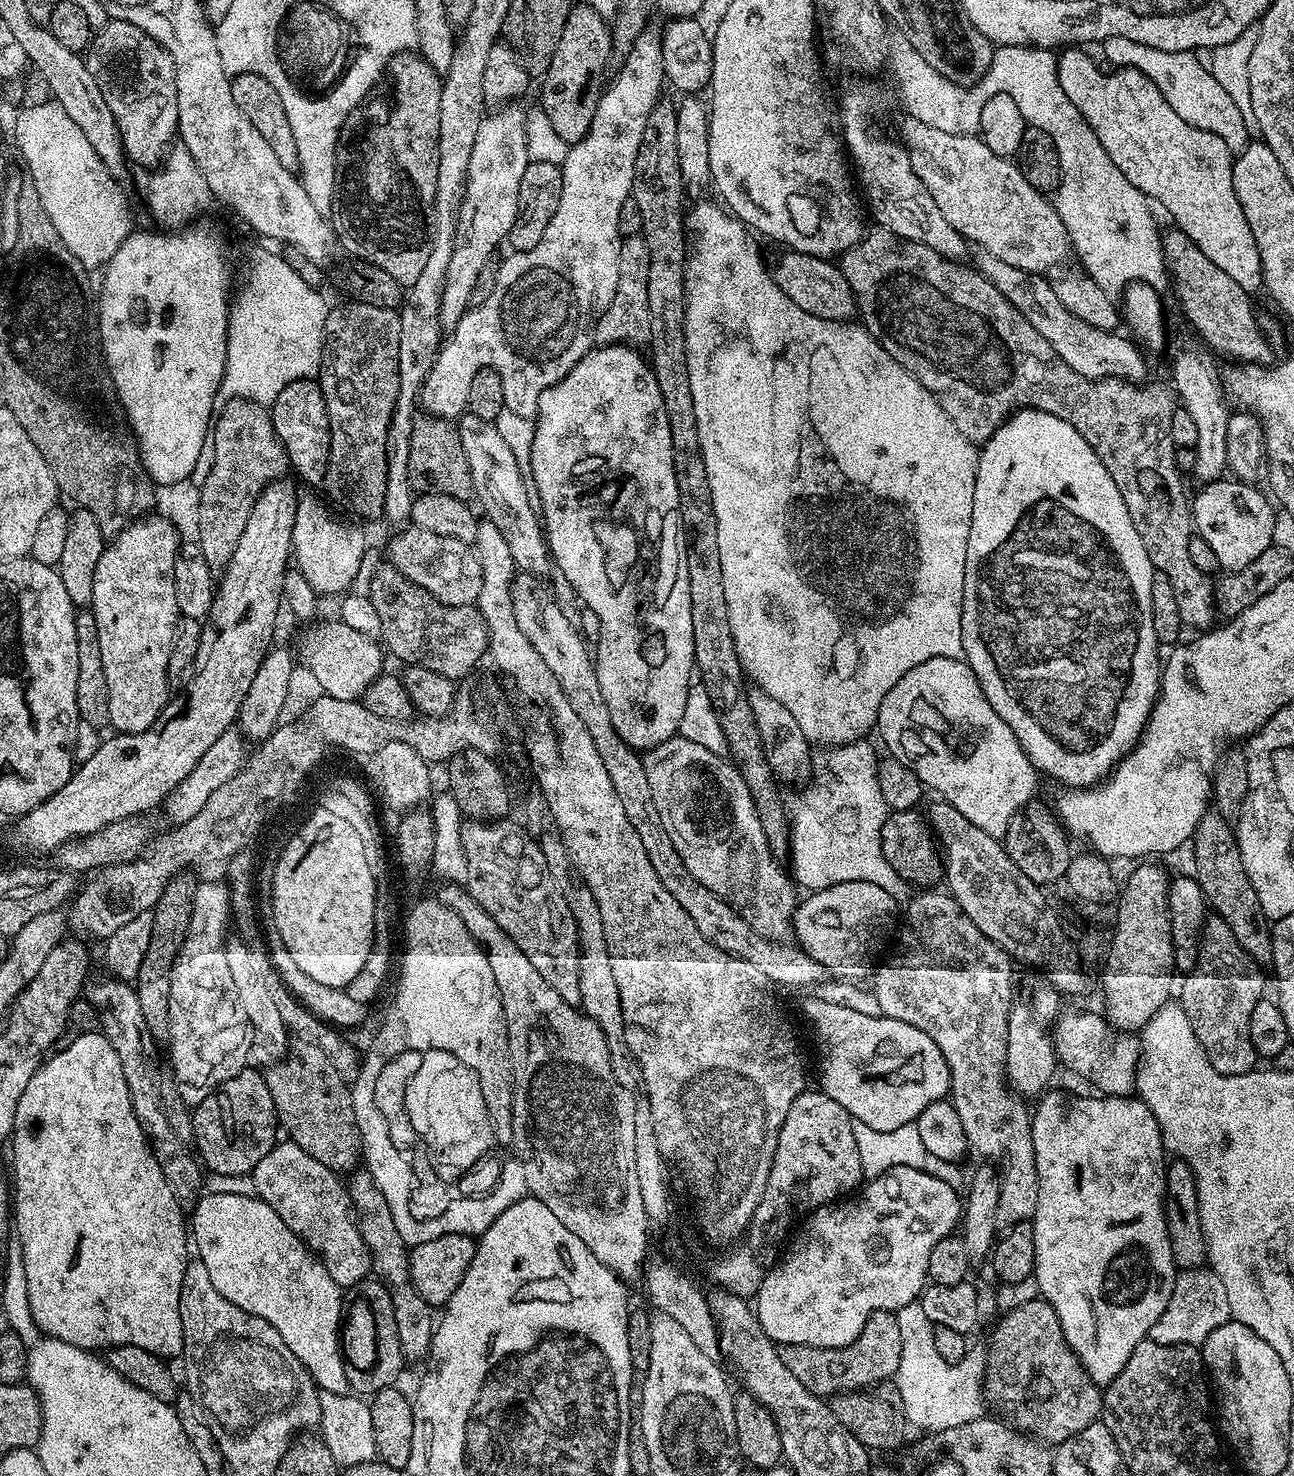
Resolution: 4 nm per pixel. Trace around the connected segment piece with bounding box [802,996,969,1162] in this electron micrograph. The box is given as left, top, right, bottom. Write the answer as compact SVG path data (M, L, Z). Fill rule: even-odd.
M813 996L807 998L802 1010L809 1024L814 1027L820 1062L820 1090L838 1102L853 1120L861 1121L872 1130L886 1133L898 1130L899 1126L916 1123L918 1134L922 1134L922 1146L926 1146L934 1158L963 1161L964 1152L969 1151L968 1139L962 1130L962 1118L958 1118L958 1110L945 1099L951 1091L952 1079L946 1060L934 1040L916 1026L889 1016L867 1016Z

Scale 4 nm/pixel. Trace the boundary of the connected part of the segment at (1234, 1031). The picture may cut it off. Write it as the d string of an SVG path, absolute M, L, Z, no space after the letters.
M1215 914L1209 915L1205 919L1200 937L1200 960L1196 969L1183 977L1184 985L1181 988L1179 985L1178 988L1178 1003L1184 1009L1198 1042L1206 1050L1210 1066L1214 1066L1214 1070L1218 1070L1224 1076L1240 1076L1257 1067L1258 1057L1250 1042L1250 1013L1257 1002L1266 996L1264 976L1260 972L1263 972L1261 965L1254 963L1246 954L1246 950L1242 950L1224 919Z

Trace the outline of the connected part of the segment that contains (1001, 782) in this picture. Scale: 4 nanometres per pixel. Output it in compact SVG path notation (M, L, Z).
M930 658L926 662L922 662L922 666L914 666L914 670L910 670L910 674L898 678L898 686L894 686L894 690L890 690L890 694L886 694L886 698L882 698L880 712L876 715L876 728L878 733L880 732L881 741L879 740L879 743L881 745L884 743L892 751L889 752L891 759L903 760L910 771L920 779L920 783L925 789L933 788L939 799L945 800L950 806L954 806L954 810L958 810L958 814L962 814L962 818L974 822L974 826L978 826L978 830L986 830L986 834L1002 838L1010 826L1010 818L1014 818L1016 811L1033 803L1035 796L1032 795L1036 792L1038 770L1033 766L1032 759L1022 750L1018 738L1014 736L1014 730L1010 730L1010 726L1006 726L1006 722L1002 722L1002 718L998 718L998 714L994 714L994 706L990 706L974 670L965 659Z

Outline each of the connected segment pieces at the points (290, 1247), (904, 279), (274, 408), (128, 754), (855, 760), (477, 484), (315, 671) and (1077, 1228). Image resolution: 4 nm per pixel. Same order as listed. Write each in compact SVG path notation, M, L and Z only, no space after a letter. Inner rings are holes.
M208 1192L195 1201L192 1210L190 1240L195 1255L210 1273L214 1290L218 1290L226 1302L234 1302L234 1306L246 1310L246 1314L266 1318L266 1322L270 1322L270 1326L282 1334L282 1343L296 1355L302 1366L306 1366L317 1388L334 1394L347 1393L348 1375L342 1351L342 1289L334 1282L334 1278L330 1278L320 1257L301 1242L298 1234L294 1234L294 1230L290 1230L290 1226L286 1226L278 1214L274 1214L265 1200L255 1195Z
M876 226L873 229L873 232L872 229L865 231L864 237L853 248L843 252L838 260L838 267L842 270L846 282L850 282L850 290L854 290L858 316L865 330L884 347L886 354L890 354L890 358L894 358L914 379L922 382L922 386L926 386L926 390L930 390L930 394L934 394L934 398L940 403L942 410L946 410L946 414L950 414L950 422L954 422L954 426L958 426L962 438L966 438L972 444L984 445L1003 426L1005 420L1013 412L1022 408L1033 408L1039 412L1054 414L1054 418L1062 418L1062 422L1070 422L1070 426L1074 426L1074 430L1078 430L1078 434L1082 434L1082 438L1086 438L1086 442L1090 442L1094 454L1098 454L1098 458L1106 466L1110 478L1114 478L1114 486L1118 486L1118 490L1122 494L1122 502L1126 502L1126 510L1130 510L1134 530L1138 530L1138 538L1142 538L1142 546L1146 546L1146 554L1150 558L1153 569L1166 574L1166 578L1170 582L1170 590L1174 590L1174 598L1178 601L1181 625L1188 627L1189 624L1192 628L1200 628L1196 630L1211 629L1214 624L1212 621L1212 612L1214 616L1214 584L1208 574L1198 570L1198 567L1191 562L1190 552L1187 549L1190 532L1189 529L1188 531L1184 529L1184 524L1180 521L1191 521L1192 509L1189 493L1184 493L1184 484L1180 481L1183 480L1182 473L1176 469L1176 443L1170 438L1170 422L1178 407L1176 392L1167 383L1165 383L1166 385L1148 384L1149 382L1136 383L1131 380L1119 380L1117 376L1107 376L1104 380L1091 380L1078 374L1078 370L1072 370L1058 356L1054 346L1050 346L1050 342L1046 342L1046 338L1042 338L1042 334L1038 334L1038 330L1034 330L1034 326L1030 326L1030 322L1026 322L1026 318L1018 309L1000 293L998 286L989 282L975 267L969 266L967 268L964 262L947 260L942 254L938 254L938 250L932 250L930 246L926 246L922 242L904 240L902 237L894 235L889 228Z
M315 379L290 382L290 386L286 386L286 390L282 390L282 394L278 394L278 398L274 398L270 411L274 432L278 434L282 446L286 450L291 471L293 473L296 471L308 484L323 485L324 475L330 462L330 418L326 414L326 398L322 398L319 383Z
M288 478L275 480L272 484L266 486L266 490L262 492L258 498L258 502L254 502L254 510L250 510L250 518L246 518L246 530L242 530L242 538L238 538L238 546L234 546L234 554L230 558L230 562L222 570L221 578L218 580L218 587L215 589L215 596L212 599L212 605L209 608L206 619L203 621L200 630L200 641L198 642L198 654L196 661L192 663L192 671L187 677L188 697L184 700L184 713L180 716L180 704L176 698L169 699L168 705L160 712L160 716L154 722L154 726L150 726L146 730L142 730L138 734L130 734L129 732L121 732L112 734L112 737L101 739L98 750L94 750L94 755L86 758L73 771L72 777L66 782L66 786L62 786L62 790L58 790L58 794L50 794L50 798L46 798L46 802L42 802L34 810L24 813L15 821L16 824L12 828L12 844L22 852L49 852L55 853L63 846L67 840L75 840L82 836L89 836L98 830L102 830L106 826L110 826L110 822L118 822L125 820L131 816L144 816L148 814L151 808L159 809L163 805L164 800L178 786L184 778L198 765L206 750L210 750L210 746L214 746L214 742L218 742L218 738L222 738L222 734L233 731L234 725L237 723L239 707L242 706L242 700L249 693L250 686L253 685L254 676L258 672L259 666L262 665L264 659L267 658L269 649L273 647L272 635L276 632L276 619L280 616L280 608L282 610L283 597L283 576L284 572L290 568L290 557L292 556L292 531L294 530L294 522L296 521L296 501L298 499L298 491L294 485L288 481Z
M861 738L852 741L851 744L838 744L820 750L824 752L817 751L812 758L812 774L810 779L799 789L801 792L793 798L792 804L790 800L790 861L792 860L790 872L794 877L795 883L799 885L801 889L829 888L830 886L841 884L842 882L874 882L878 886L882 886L882 890L886 890L892 896L897 898L903 897L902 894L904 888L906 889L906 882L897 874L894 870L894 866L890 866L890 862L882 854L882 846L880 845L882 842L882 822L886 822L890 809L886 798L882 796L882 786L878 786L878 770L880 766L878 763L878 755L876 756L877 745L875 743L872 745L870 741L871 739Z
M471 414L459 417L458 431L466 462L470 462L470 478L475 499L480 499L486 518L494 522L501 531L502 538L506 538L506 546L510 546L510 554L517 569L529 572L531 576L547 577L547 572L553 571L554 565L548 551L542 520L537 509L530 506L529 488L524 481L522 470L518 470L518 458L514 458L510 442L502 439L502 434L498 434L493 421Z
M333 618L321 628L310 629L301 638L300 654L298 652L309 674L324 687L321 688L323 695L343 700L360 700L363 697L368 687L385 671L383 655L381 645L373 637L357 632L339 618Z
M1045 1091L1039 1097L1040 1105L1034 1108L1032 1118L1032 1141L1034 1142L1034 1162L1038 1166L1038 1210L1030 1223L1034 1230L1034 1250L1036 1251L1035 1278L1039 1295L1058 1314L1062 1322L1062 1332L1074 1354L1082 1362L1086 1374L1095 1384L1106 1386L1118 1374L1122 1366L1130 1362L1134 1346L1148 1339L1148 1332L1162 1318L1166 1302L1174 1290L1177 1266L1174 1262L1174 1250L1166 1226L1164 1213L1164 1185L1166 1183L1166 1149L1160 1136L1160 1127L1150 1110L1150 1106L1132 1094L1091 1094L1092 1096L1071 1096L1068 1092Z

